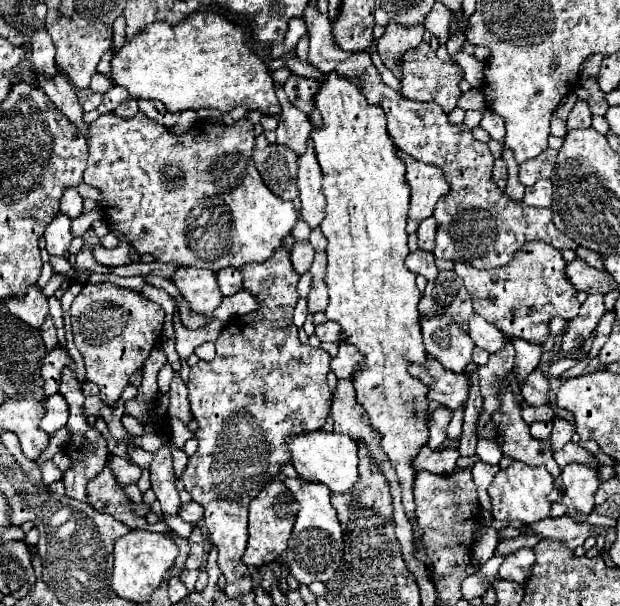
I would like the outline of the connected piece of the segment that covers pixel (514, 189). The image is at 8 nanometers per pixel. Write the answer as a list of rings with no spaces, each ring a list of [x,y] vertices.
[[[508,164],[508,184],[506,184],[506,194],[508,194],[510,198],[514,198],[514,200],[522,198],[522,194],[524,194],[524,186],[520,184],[516,172],[518,172],[518,164]]]

